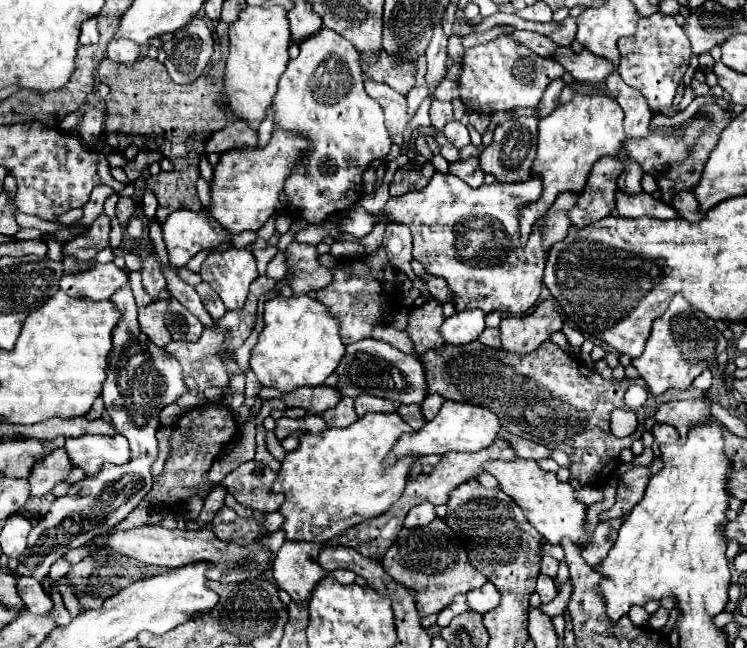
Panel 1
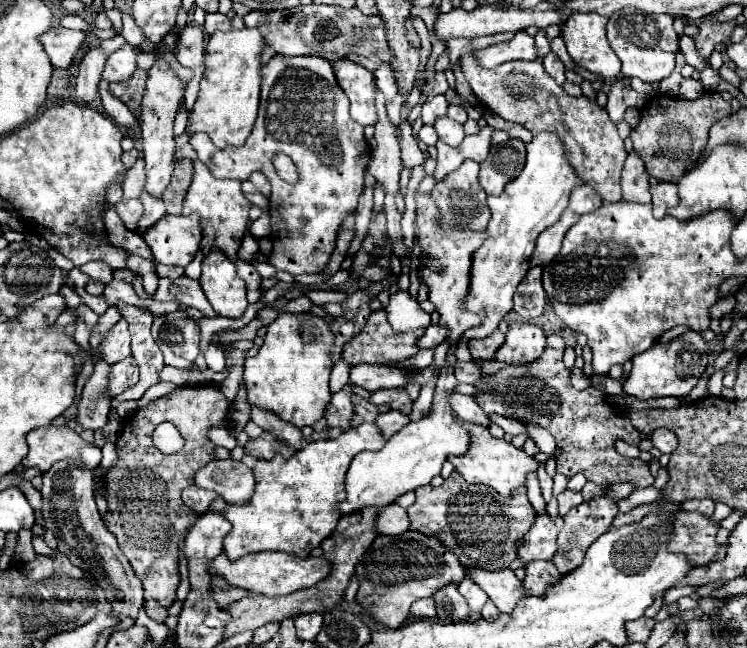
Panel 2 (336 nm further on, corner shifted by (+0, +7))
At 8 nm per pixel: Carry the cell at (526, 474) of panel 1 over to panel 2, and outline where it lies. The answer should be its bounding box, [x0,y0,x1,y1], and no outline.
[449,421,539,495]

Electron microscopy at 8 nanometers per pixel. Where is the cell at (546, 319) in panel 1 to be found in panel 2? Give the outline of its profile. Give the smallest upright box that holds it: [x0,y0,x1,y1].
[495,323,545,365]

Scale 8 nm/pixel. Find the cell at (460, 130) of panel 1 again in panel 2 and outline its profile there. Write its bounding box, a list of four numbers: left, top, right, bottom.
[435,117,465,147]

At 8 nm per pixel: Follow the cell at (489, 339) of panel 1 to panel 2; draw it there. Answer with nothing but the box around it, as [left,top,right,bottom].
[469,331,505,361]

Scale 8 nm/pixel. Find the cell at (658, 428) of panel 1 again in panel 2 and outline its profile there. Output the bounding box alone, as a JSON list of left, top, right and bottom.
[651,429,677,453]

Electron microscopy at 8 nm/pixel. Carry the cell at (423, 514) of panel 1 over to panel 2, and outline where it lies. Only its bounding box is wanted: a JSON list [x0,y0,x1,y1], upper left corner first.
[375,503,409,535]

